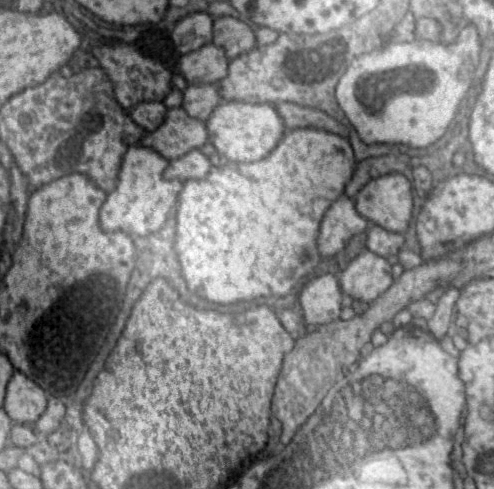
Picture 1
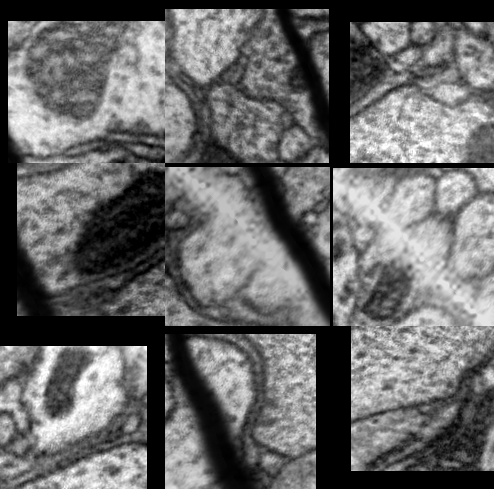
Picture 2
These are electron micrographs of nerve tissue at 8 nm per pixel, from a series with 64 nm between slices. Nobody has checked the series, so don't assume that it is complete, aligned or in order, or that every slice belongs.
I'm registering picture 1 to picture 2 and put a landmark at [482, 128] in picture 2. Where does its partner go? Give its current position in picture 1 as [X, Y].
[124, 488]

